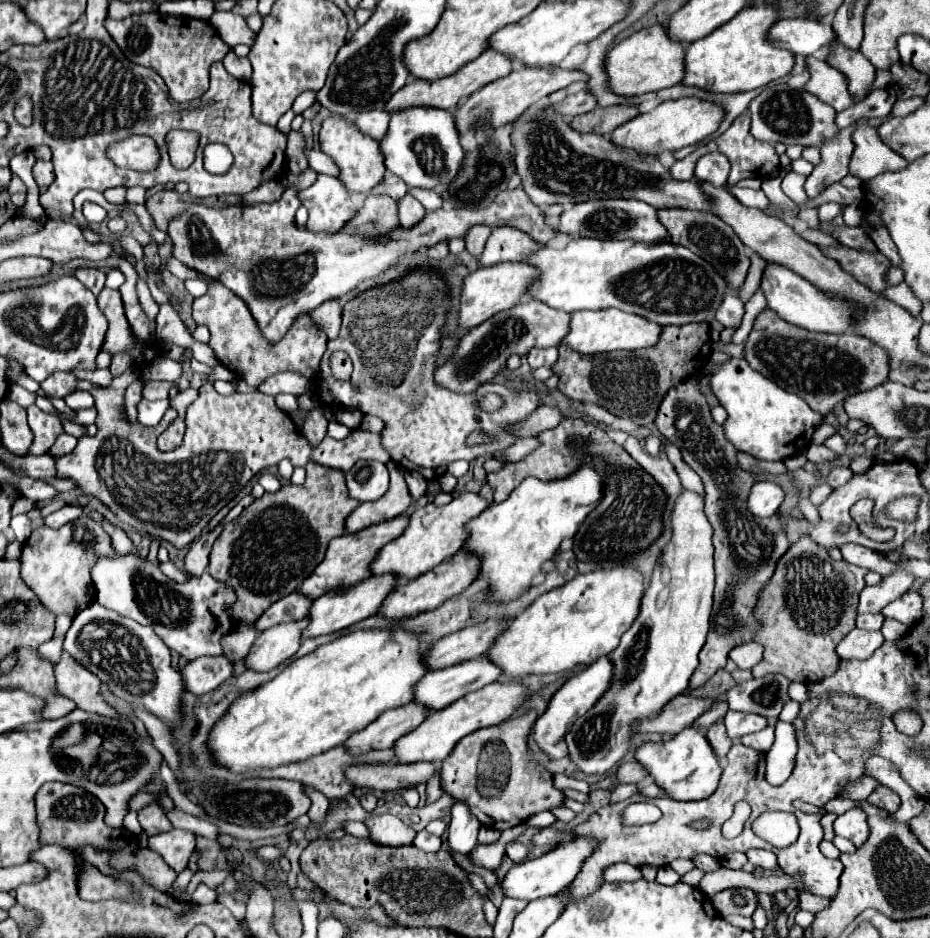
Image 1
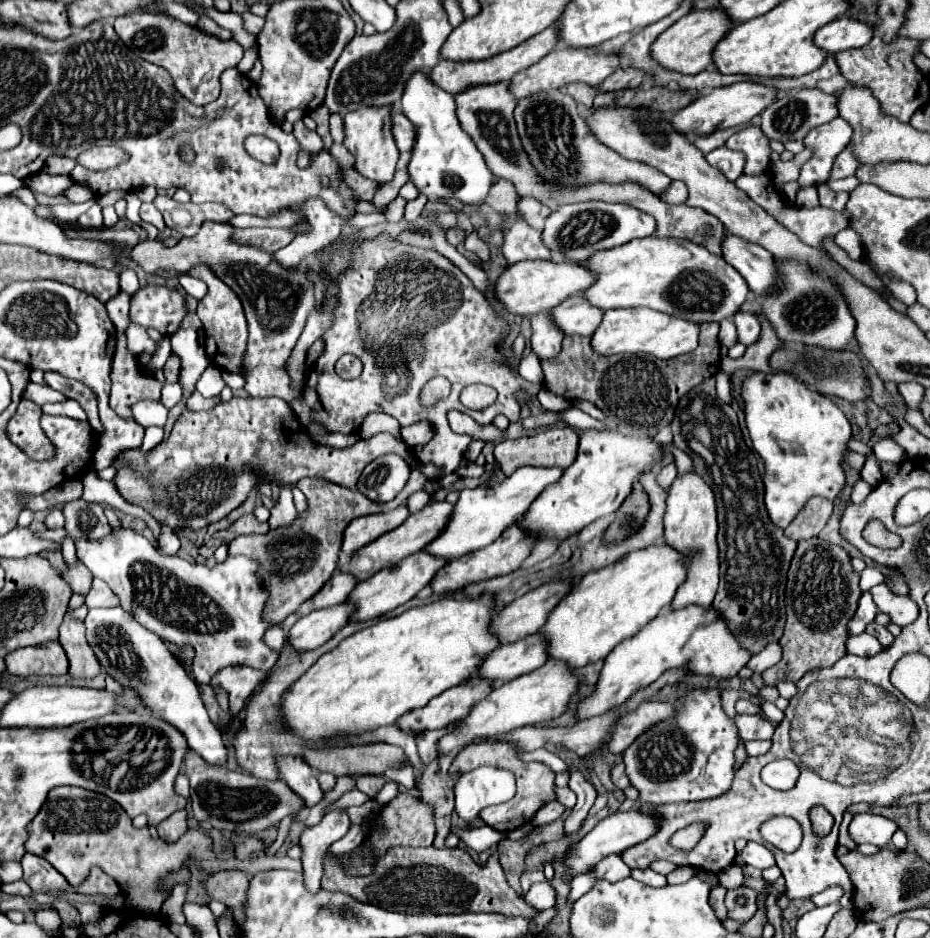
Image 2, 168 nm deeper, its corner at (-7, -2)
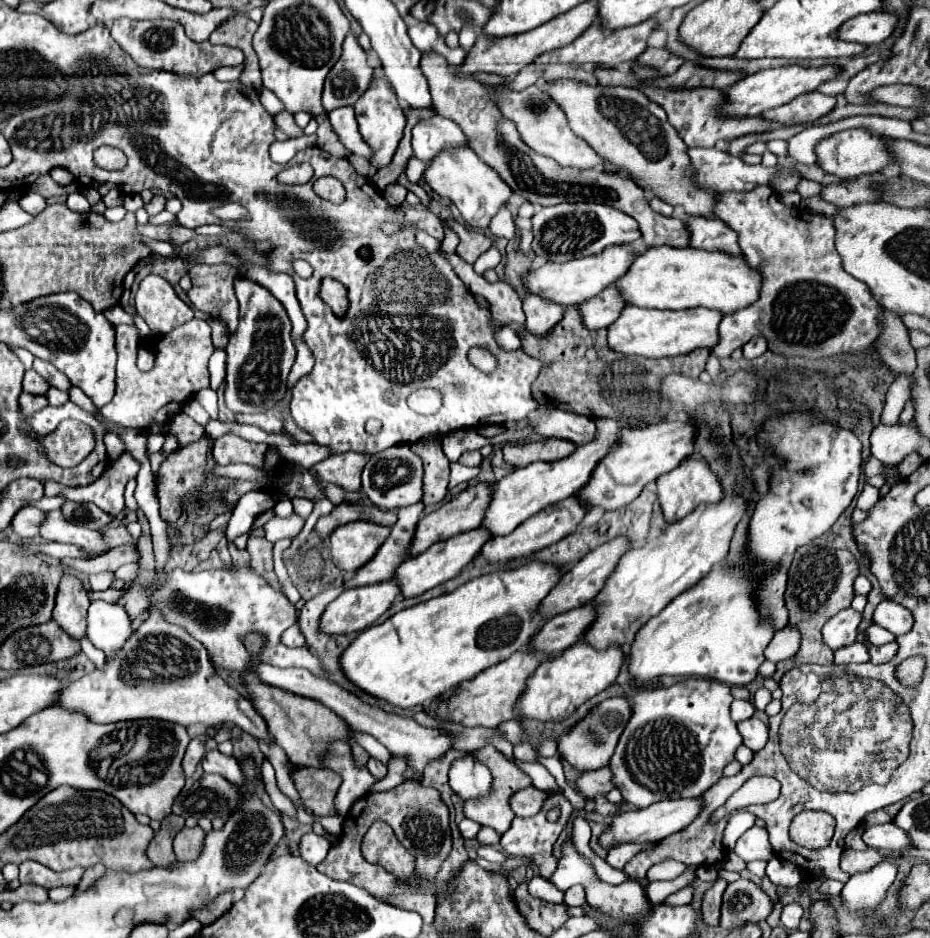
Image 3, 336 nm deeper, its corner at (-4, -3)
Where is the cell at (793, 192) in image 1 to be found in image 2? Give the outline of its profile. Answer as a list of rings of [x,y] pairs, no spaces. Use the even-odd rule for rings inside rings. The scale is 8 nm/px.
[[[801,187],[797,191],[795,205],[799,205],[799,207],[815,207],[815,205],[819,205],[819,201],[817,201],[817,189],[815,187]]]

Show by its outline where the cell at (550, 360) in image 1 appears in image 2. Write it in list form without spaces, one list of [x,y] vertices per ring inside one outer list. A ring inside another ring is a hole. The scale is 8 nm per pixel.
[[[537,313],[531,317],[533,325],[533,337],[531,337],[531,347],[539,359],[555,357],[561,349],[563,335],[559,329],[553,325],[549,313]]]

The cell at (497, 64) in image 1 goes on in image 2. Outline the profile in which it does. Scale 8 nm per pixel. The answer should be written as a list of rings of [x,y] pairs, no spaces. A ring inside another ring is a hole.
[[[547,27],[547,31],[537,33],[535,37],[527,39],[523,45],[517,45],[515,49],[509,49],[507,53],[499,53],[499,57],[491,57],[487,61],[467,61],[467,63],[453,63],[453,61],[441,61],[437,67],[433,67],[433,71],[429,73],[429,79],[439,85],[441,89],[445,89],[451,95],[463,93],[469,87],[475,85],[489,85],[489,83],[499,83],[499,81],[509,81],[515,73],[535,65],[535,61],[539,61],[539,57],[545,57],[545,53],[549,53],[553,47],[557,45],[555,39],[555,29]]]

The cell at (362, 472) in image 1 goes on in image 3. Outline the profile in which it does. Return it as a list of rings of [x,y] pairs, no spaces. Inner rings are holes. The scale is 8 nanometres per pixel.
[[[400,444],[382,450],[368,460],[368,464],[362,470],[362,492],[374,506],[382,510],[396,510],[418,504],[422,500],[422,486],[424,486],[422,478],[424,478],[422,458],[414,454],[408,444]]]

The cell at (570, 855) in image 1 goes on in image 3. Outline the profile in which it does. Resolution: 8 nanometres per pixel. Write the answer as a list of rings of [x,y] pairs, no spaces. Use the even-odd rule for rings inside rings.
[[[680,798],[680,800],[662,800],[642,810],[620,812],[606,832],[600,836],[600,846],[610,848],[620,842],[658,842],[682,828],[686,828],[702,810],[702,798]]]

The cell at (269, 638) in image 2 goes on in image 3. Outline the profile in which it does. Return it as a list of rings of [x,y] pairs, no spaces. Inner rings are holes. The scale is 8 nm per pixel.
[[[294,624],[294,626],[290,626],[284,634],[282,634],[282,642],[286,644],[286,646],[300,646],[300,648],[308,648],[308,644],[306,644],[306,638],[304,638],[304,634],[300,632],[300,628]]]

